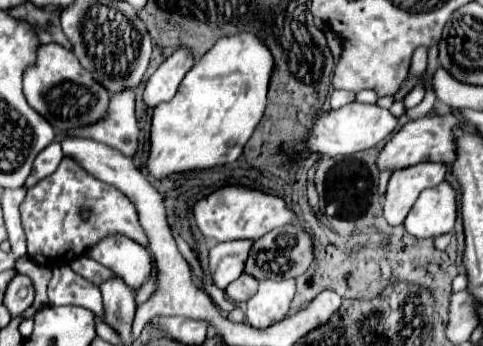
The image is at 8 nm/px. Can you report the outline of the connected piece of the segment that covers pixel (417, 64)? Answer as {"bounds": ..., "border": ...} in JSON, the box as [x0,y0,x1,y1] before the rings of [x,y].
{"bounds":[409,46,427,74],"border":[[[421,46],[421,48],[417,48],[415,50],[415,54],[413,54],[413,60],[411,60],[411,72],[409,74],[413,74],[413,72],[421,72],[421,70],[425,70],[425,66],[427,66],[427,50]]]}

